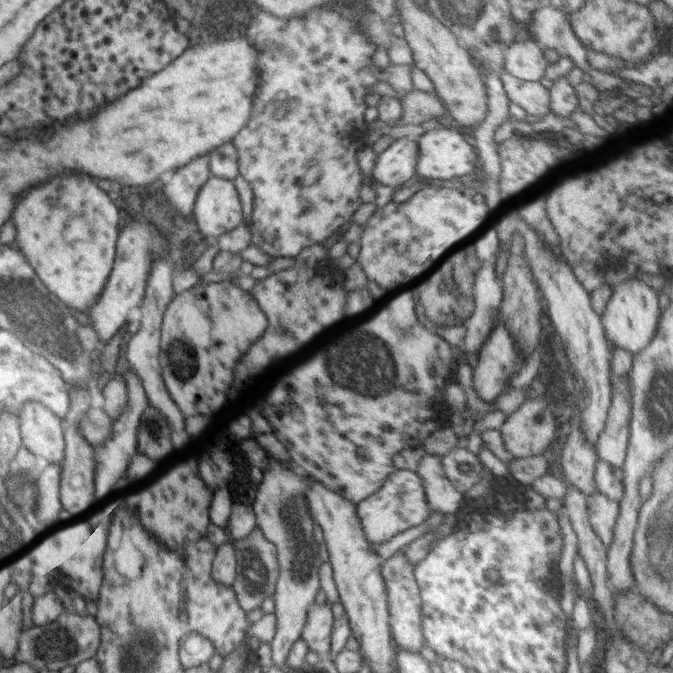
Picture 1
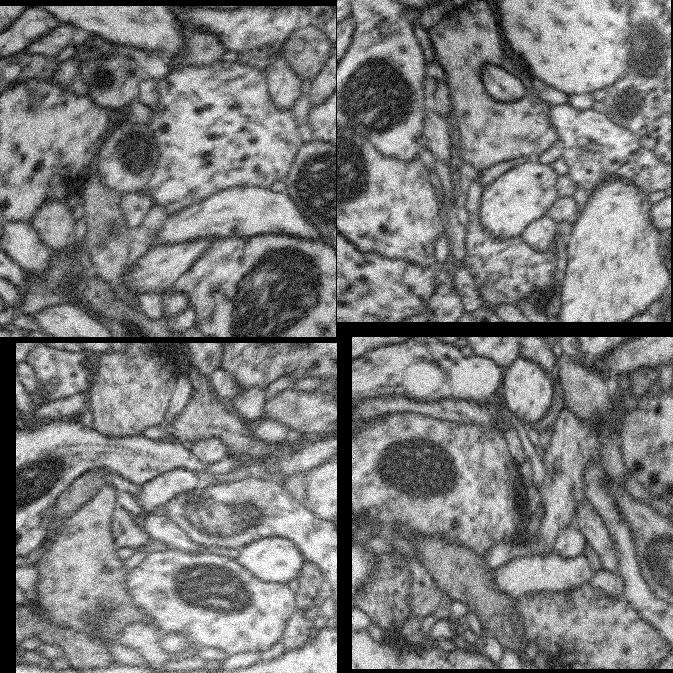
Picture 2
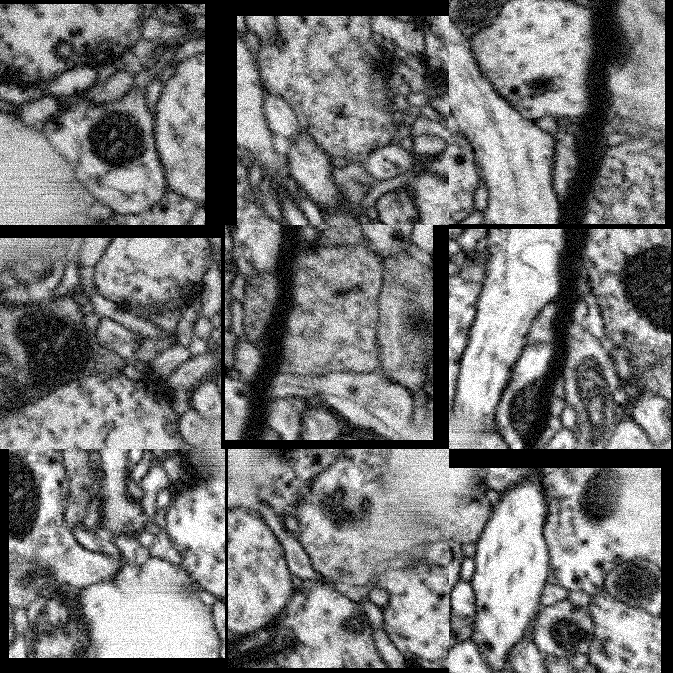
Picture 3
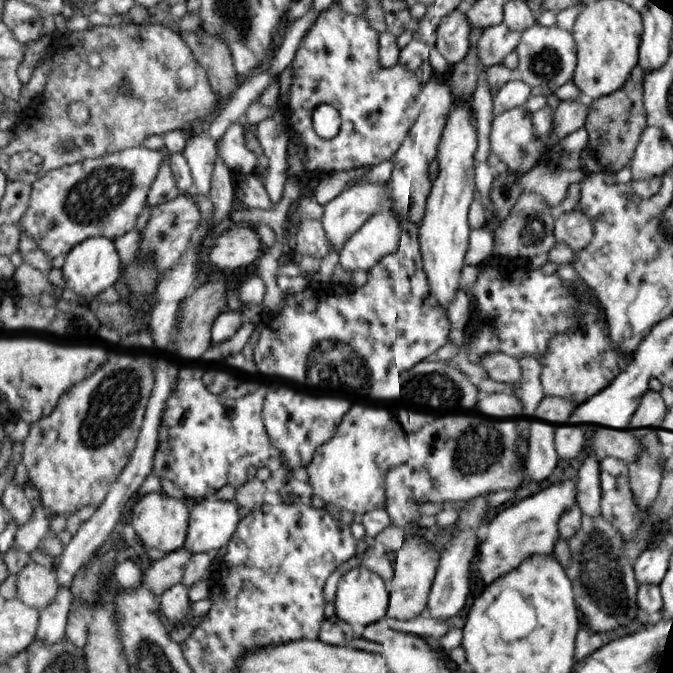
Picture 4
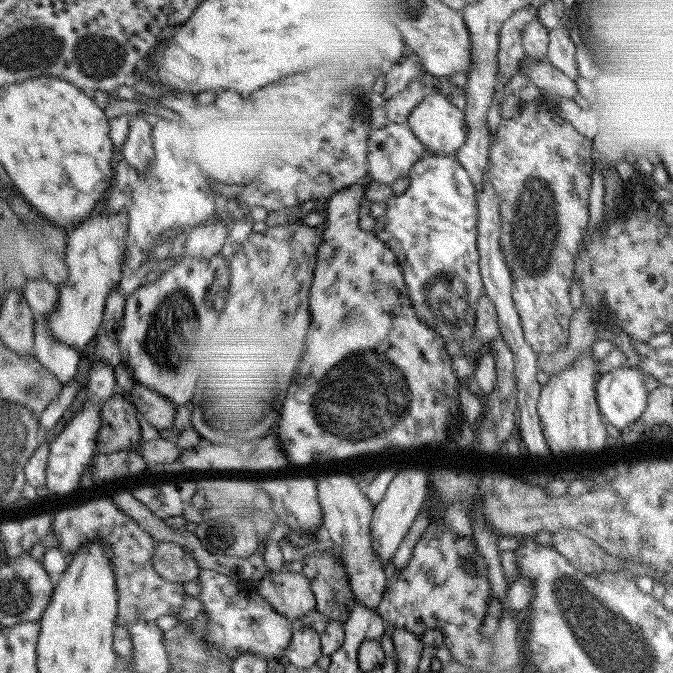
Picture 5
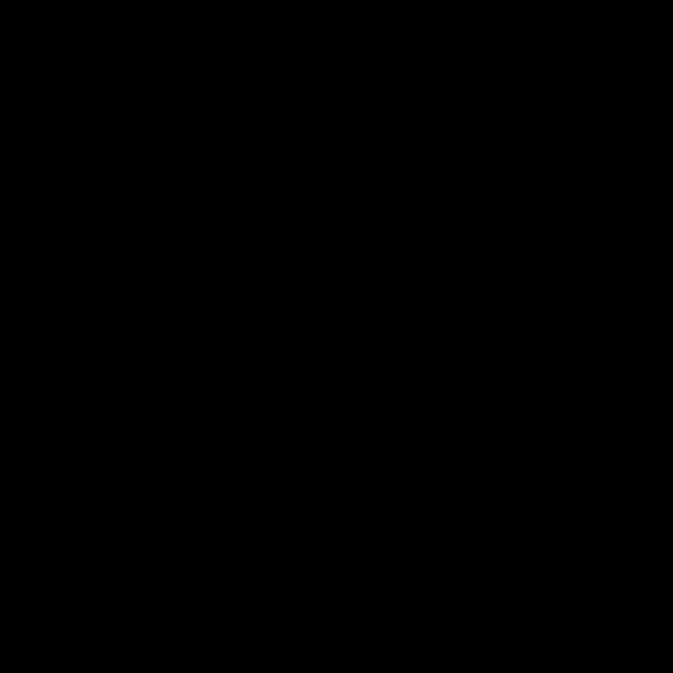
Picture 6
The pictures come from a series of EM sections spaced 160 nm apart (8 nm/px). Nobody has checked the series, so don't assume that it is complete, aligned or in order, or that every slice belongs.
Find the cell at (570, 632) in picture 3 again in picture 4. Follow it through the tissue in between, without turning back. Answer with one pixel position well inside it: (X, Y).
(573, 228)

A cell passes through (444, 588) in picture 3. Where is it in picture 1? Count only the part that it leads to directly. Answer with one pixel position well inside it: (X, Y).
(217, 209)

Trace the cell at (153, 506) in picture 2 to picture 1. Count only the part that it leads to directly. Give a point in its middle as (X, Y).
(604, 514)

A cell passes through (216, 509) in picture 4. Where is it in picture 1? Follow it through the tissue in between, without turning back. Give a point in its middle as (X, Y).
(397, 164)

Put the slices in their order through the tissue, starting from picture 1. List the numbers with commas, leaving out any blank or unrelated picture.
1, 4, 5, 2, 3

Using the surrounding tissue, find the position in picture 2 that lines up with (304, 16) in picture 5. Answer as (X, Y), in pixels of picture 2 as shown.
(621, 276)

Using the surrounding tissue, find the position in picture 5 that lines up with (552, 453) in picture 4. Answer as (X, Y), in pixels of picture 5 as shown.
(114, 355)

